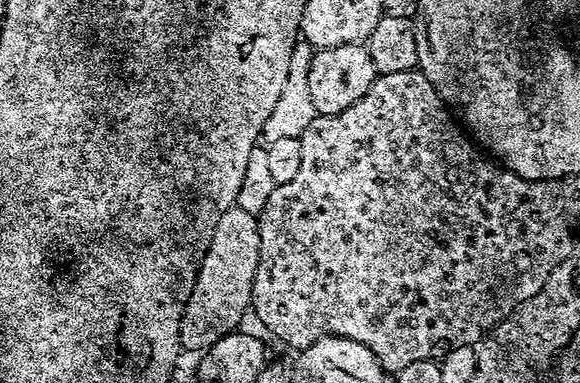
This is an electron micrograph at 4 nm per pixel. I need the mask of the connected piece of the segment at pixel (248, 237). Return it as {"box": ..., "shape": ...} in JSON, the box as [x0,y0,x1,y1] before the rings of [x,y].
{"box":[180,206,260,353],"shape":[[[243,206],[232,208],[218,224],[214,238],[208,247],[208,253],[200,264],[200,273],[196,275],[196,285],[182,318],[180,327],[180,346],[185,353],[212,350],[219,345],[224,336],[237,331],[241,327],[240,319],[249,315],[252,308],[252,297],[256,290],[256,272],[260,266],[260,222],[251,216]]]}

